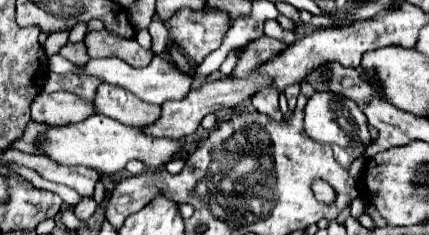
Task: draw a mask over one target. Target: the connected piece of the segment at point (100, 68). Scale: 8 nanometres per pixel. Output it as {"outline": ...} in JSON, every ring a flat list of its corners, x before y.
{"outline":[[52,56,54,66,52,70,56,74,78,74,78,76,96,76,100,78,102,82,108,82,112,86,120,86,120,88,126,88,126,90,132,90,132,94,136,94,140,100,144,102,152,102,152,104,162,104,166,100,176,100,176,98,184,98,190,88,192,88,192,78,170,68,170,64,166,60,162,60,160,56,154,56,152,62,144,68,132,68,124,62,120,62,120,58,90,58,84,66,76,66,68,60,64,60,62,56]]}

